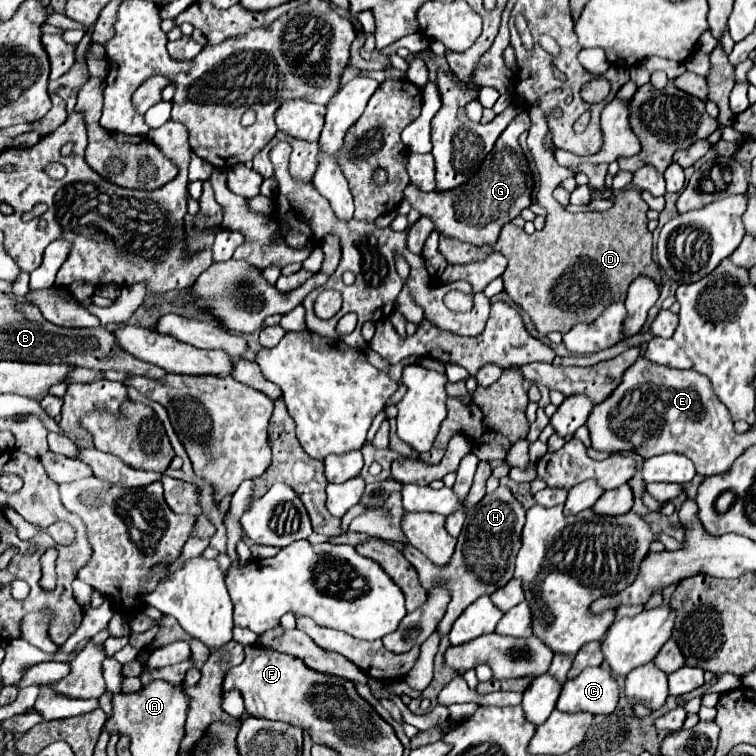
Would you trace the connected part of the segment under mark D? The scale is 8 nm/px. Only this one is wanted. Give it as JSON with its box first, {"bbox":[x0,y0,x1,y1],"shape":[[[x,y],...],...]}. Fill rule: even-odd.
{"bbox":[439,106,661,336],"shape":[[[533,106],[533,110],[529,110],[529,116],[531,130],[527,146],[531,148],[533,164],[539,174],[535,198],[538,205],[547,210],[547,222],[543,230],[527,234],[523,228],[509,222],[503,226],[493,246],[471,246],[457,240],[439,238],[439,252],[447,258],[449,264],[469,264],[485,260],[493,250],[501,252],[507,258],[507,268],[501,274],[505,292],[529,314],[537,332],[541,336],[547,336],[553,330],[567,332],[575,324],[589,324],[607,306],[611,306],[611,302],[625,302],[627,288],[639,274],[653,276],[653,280],[657,282],[661,282],[661,274],[651,258],[653,238],[645,218],[647,204],[641,198],[639,190],[627,188],[611,196],[609,200],[613,202],[613,206],[603,212],[567,212],[557,200],[553,200],[551,194],[559,180],[573,177],[574,174],[555,162],[553,150],[543,142],[547,138],[545,132],[549,132],[545,114],[537,106]],[[583,258],[589,258],[589,274],[565,274]]]}

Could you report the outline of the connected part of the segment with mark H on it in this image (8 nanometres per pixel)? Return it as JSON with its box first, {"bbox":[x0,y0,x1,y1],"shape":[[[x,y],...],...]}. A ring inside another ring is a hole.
{"bbox":[401,486,525,638],"shape":[[[499,486],[493,494],[485,494],[485,498],[479,504],[469,508],[449,566],[433,566],[433,562],[429,562],[429,558],[425,558],[415,546],[411,546],[409,542],[403,544],[401,552],[415,566],[419,582],[425,588],[425,592],[429,594],[431,588],[441,586],[447,588],[451,594],[451,602],[445,610],[445,616],[437,624],[437,632],[441,638],[449,634],[453,622],[461,616],[461,612],[469,604],[473,604],[483,594],[493,594],[513,578],[513,562],[521,546],[523,524],[525,524],[525,508],[513,498],[509,488]]]}

